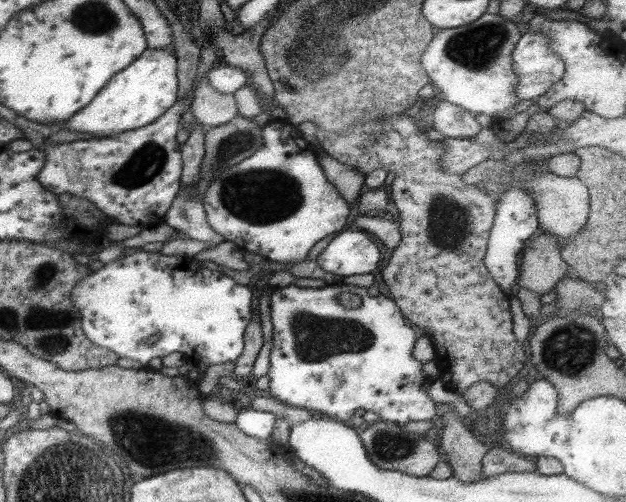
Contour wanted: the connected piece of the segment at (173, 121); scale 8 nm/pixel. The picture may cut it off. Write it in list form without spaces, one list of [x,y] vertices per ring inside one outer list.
[[[193,88],[189,90],[187,96],[176,100],[164,114],[146,126],[127,130],[113,137],[48,145],[42,150],[45,154],[45,161],[37,176],[39,183],[48,193],[58,195],[65,192],[92,202],[112,223],[138,226],[144,229],[162,222],[176,194],[181,190],[182,155],[175,136],[181,127],[182,112],[190,109],[192,93]]]

